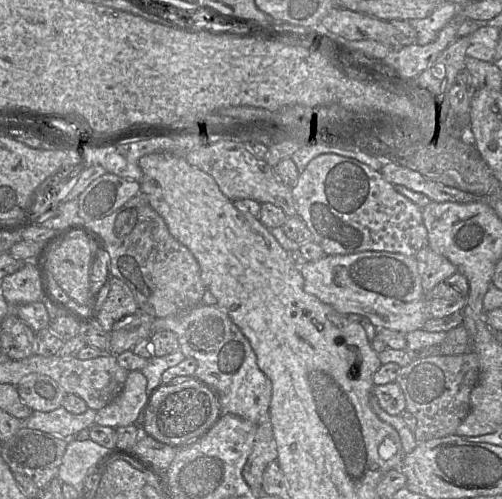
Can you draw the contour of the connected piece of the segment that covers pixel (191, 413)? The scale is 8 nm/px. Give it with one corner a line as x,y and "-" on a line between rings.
191,381
157,388
135,426
144,427
147,435
161,443
181,446
203,436
221,415
222,410
212,390

